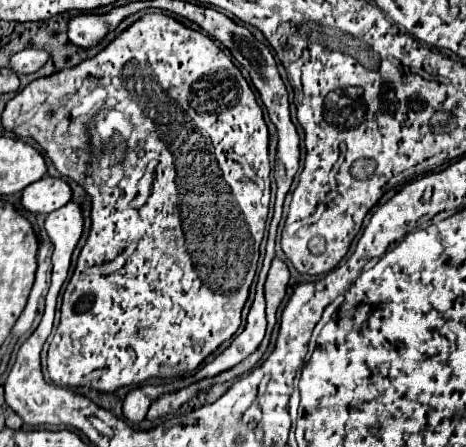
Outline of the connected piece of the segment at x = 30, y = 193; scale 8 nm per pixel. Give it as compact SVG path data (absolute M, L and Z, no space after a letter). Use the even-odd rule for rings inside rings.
M46 177L40 181L34 181L34 185L28 185L22 191L22 207L34 215L40 213L52 213L54 209L60 209L62 205L66 205L72 197L72 191L68 187L68 183L64 183L62 179L56 177Z

